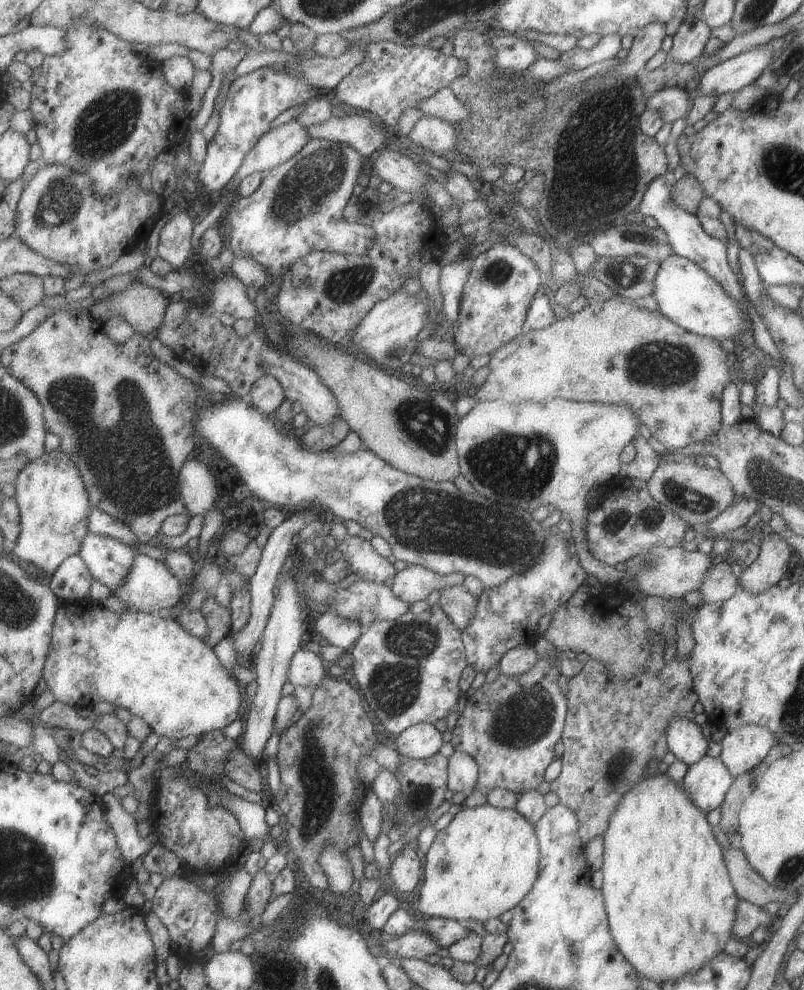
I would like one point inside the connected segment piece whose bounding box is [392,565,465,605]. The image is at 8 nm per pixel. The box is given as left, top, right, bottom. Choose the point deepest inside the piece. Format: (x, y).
(413, 582)

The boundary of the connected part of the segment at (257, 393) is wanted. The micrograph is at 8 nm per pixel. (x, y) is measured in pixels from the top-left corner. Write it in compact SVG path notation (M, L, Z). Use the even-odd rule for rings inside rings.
M265 375L254 382L250 403L266 416L272 416L287 399L289 398L281 381L275 375Z

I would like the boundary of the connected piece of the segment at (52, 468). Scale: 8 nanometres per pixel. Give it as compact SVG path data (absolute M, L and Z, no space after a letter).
M61 448L43 453L32 460L16 478L15 497L22 514L22 533L16 542L10 556L16 560L22 559L40 567L47 575L57 572L57 569L73 555L79 555L84 540L90 532L89 519L93 506L90 492L85 484L80 468L74 463L72 456Z

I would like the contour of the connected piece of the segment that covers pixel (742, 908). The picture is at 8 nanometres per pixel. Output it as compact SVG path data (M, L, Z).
M739 899L736 906L736 917L733 923L732 933L737 938L744 938L747 943L751 932L757 926L764 926L769 934L777 922L777 917L769 915L762 907Z

